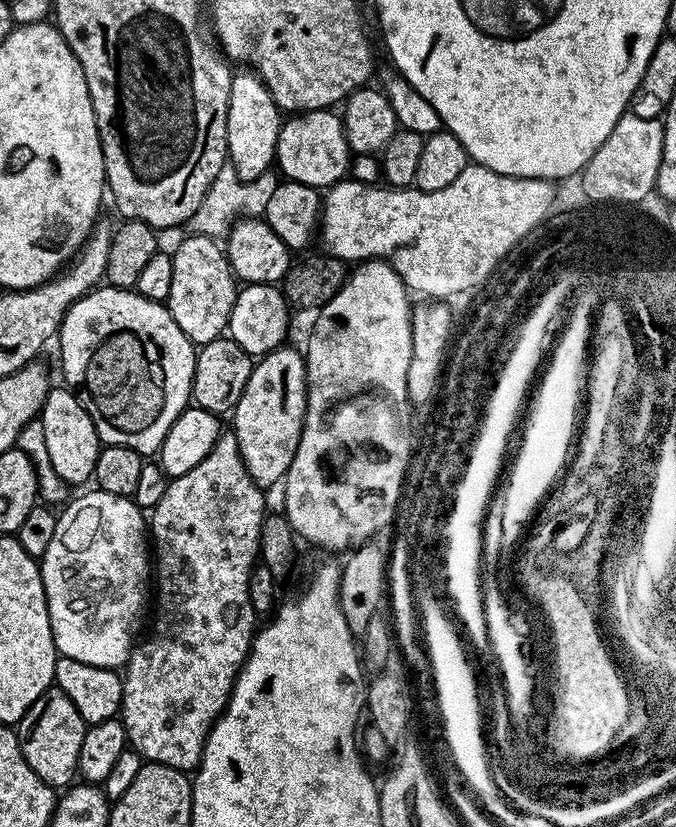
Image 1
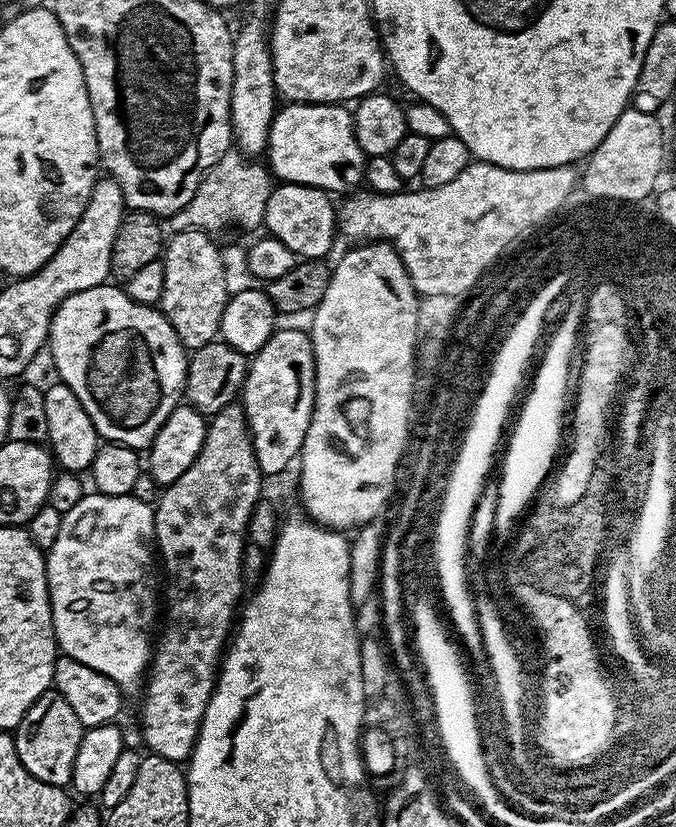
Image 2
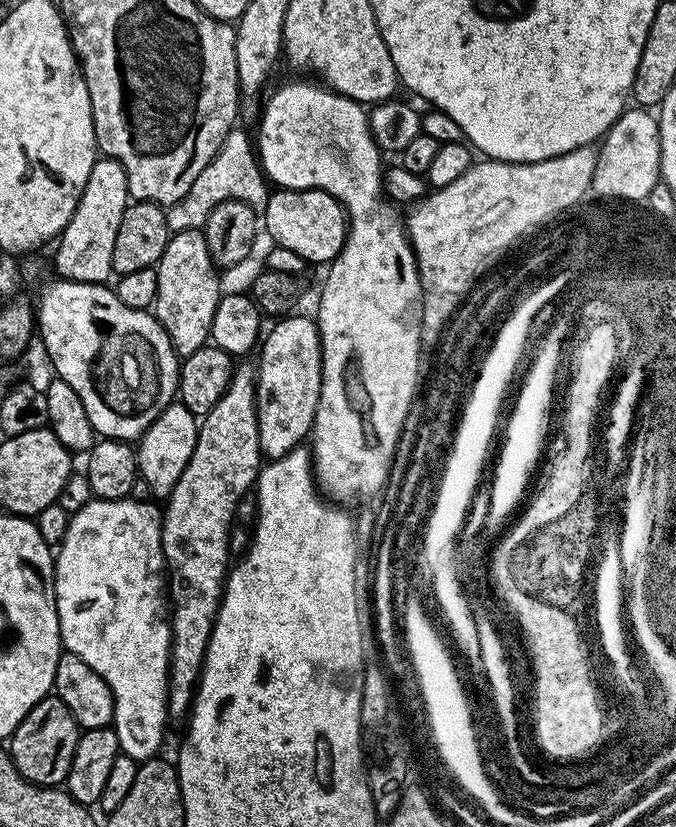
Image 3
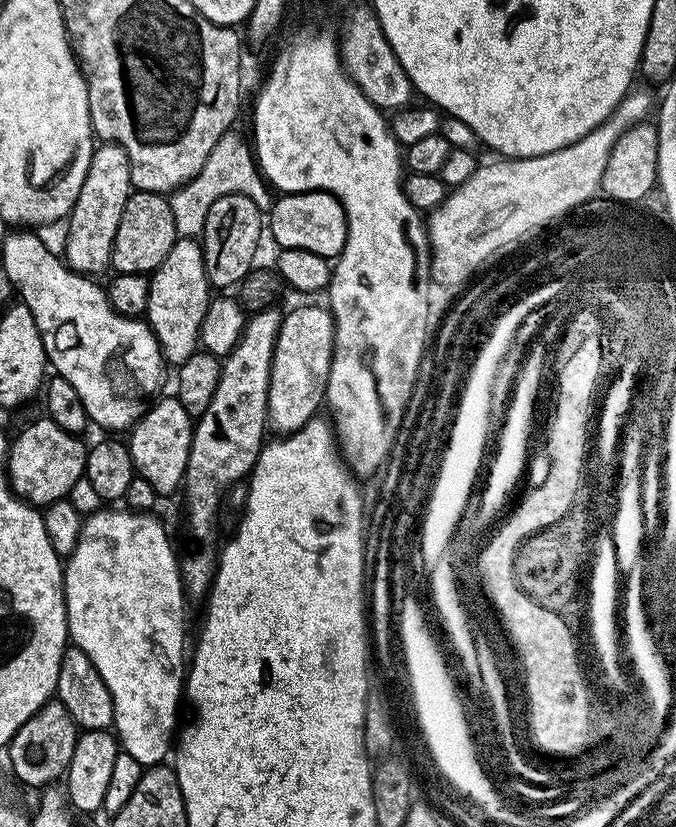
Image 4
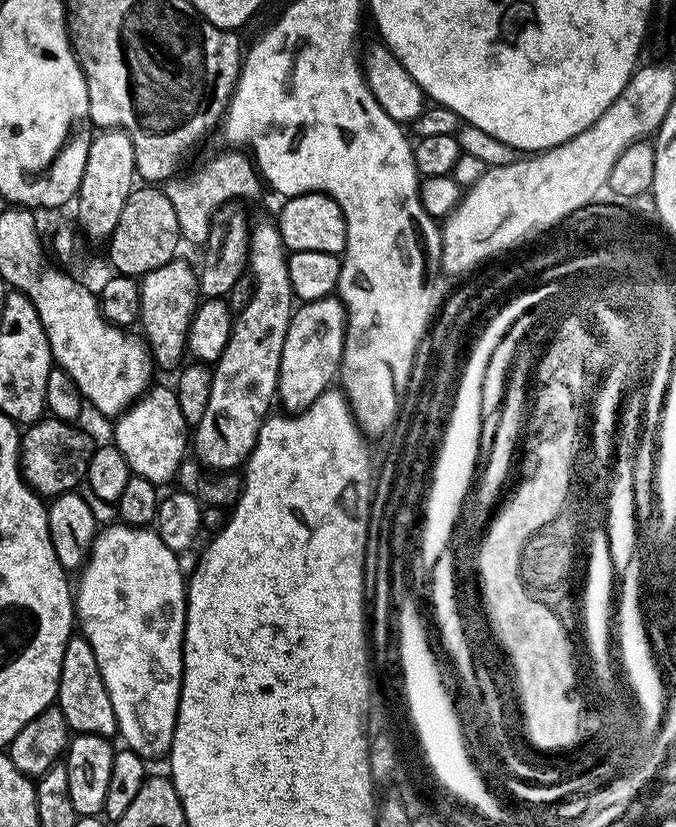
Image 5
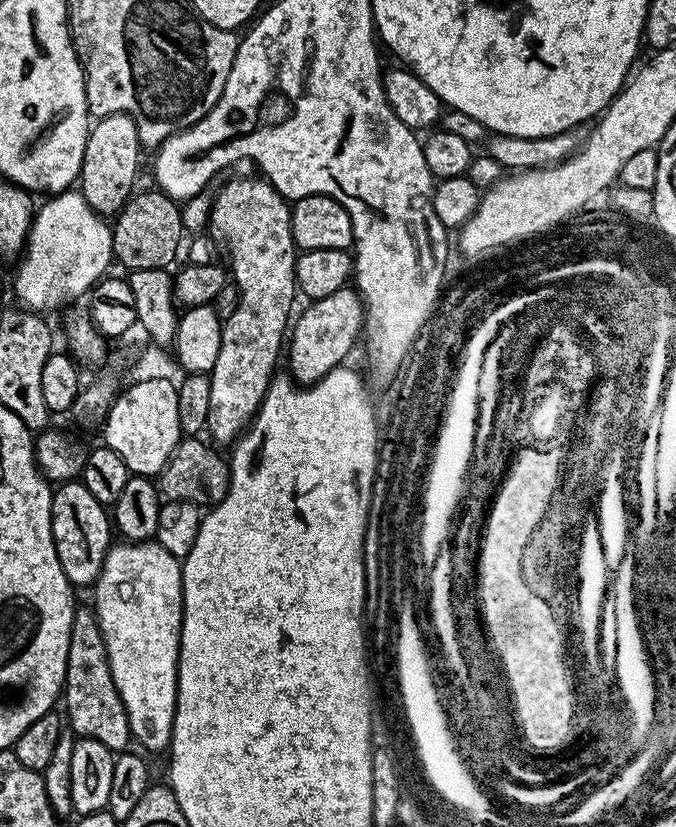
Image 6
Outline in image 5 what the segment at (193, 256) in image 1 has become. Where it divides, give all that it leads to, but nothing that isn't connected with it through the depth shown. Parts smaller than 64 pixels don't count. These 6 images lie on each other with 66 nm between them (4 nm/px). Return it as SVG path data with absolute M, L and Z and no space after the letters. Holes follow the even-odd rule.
M183 258L166 262L166 266L158 266L158 270L150 270L150 274L139 277L138 324L139 327L144 327L142 336L148 345L152 363L157 369L176 370L185 363L188 352L188 331L198 303L197 277L197 269L195 267L192 269Z

